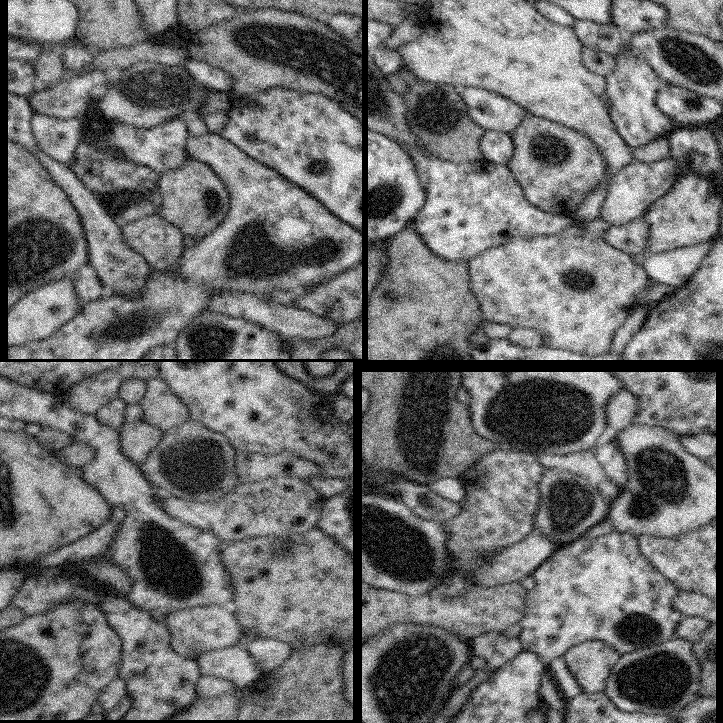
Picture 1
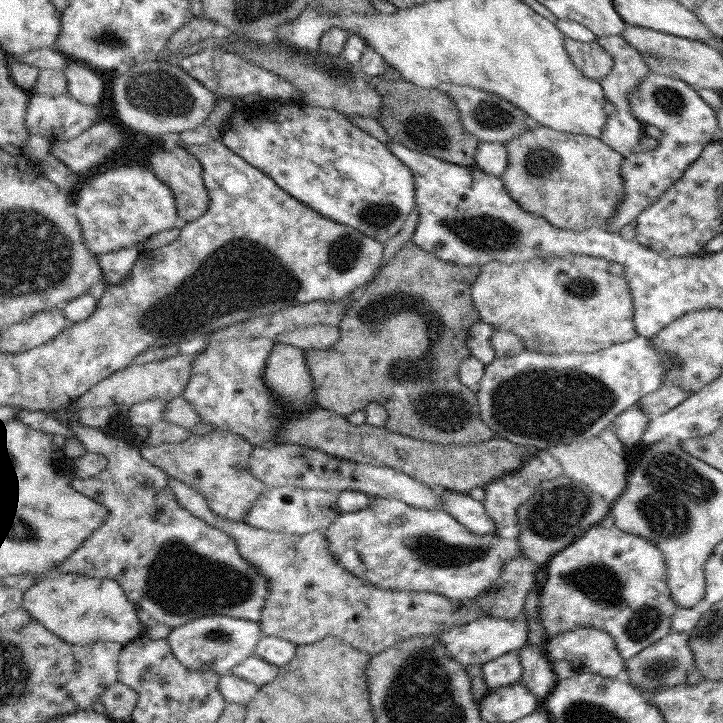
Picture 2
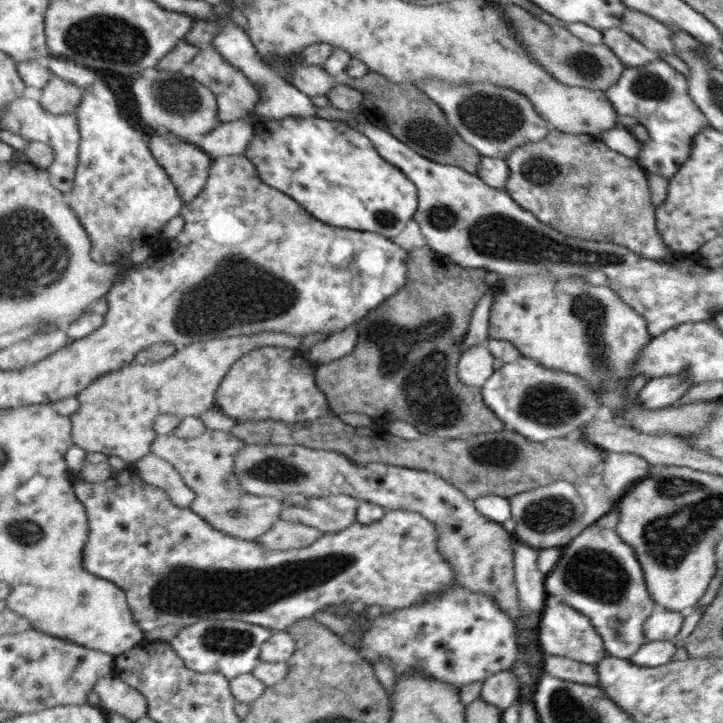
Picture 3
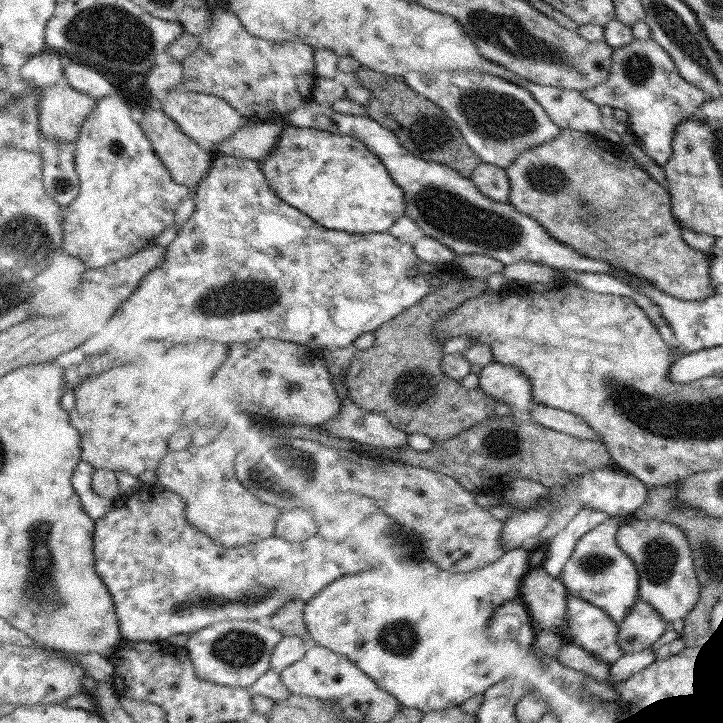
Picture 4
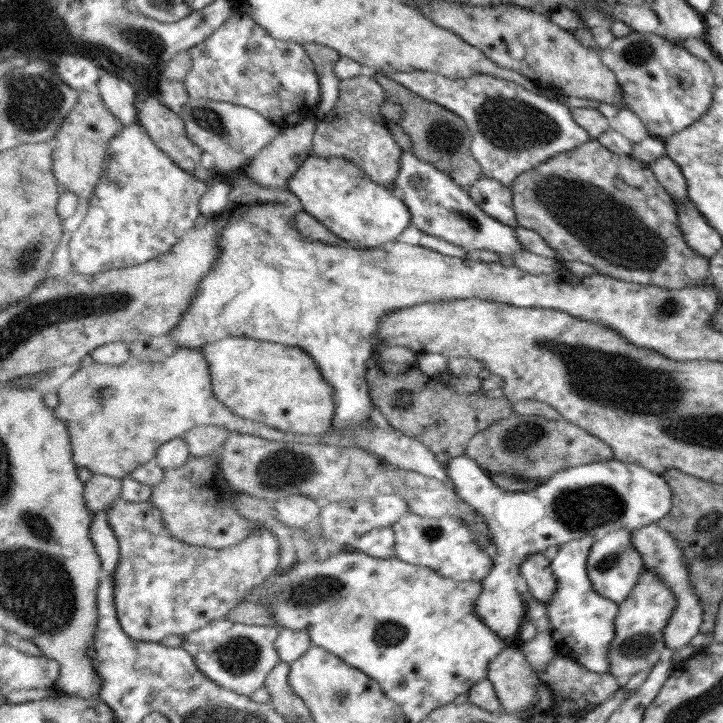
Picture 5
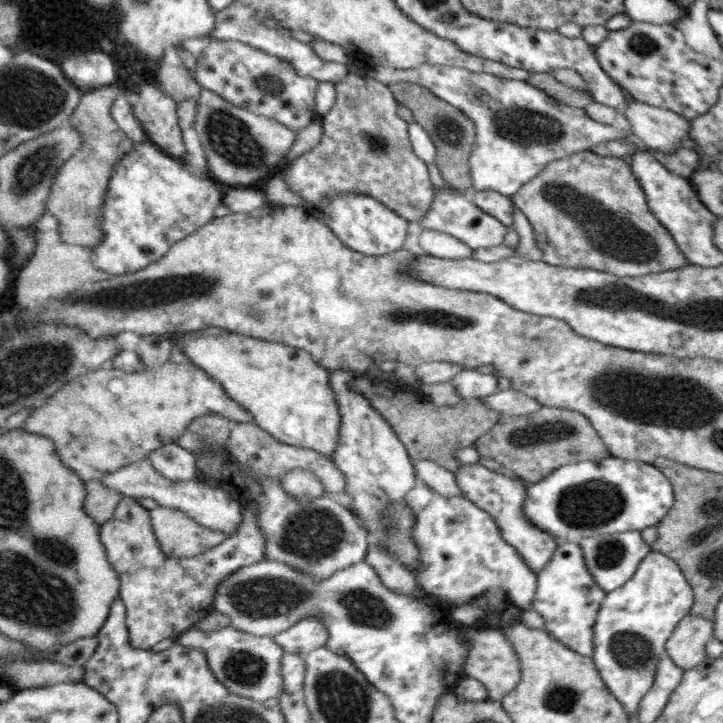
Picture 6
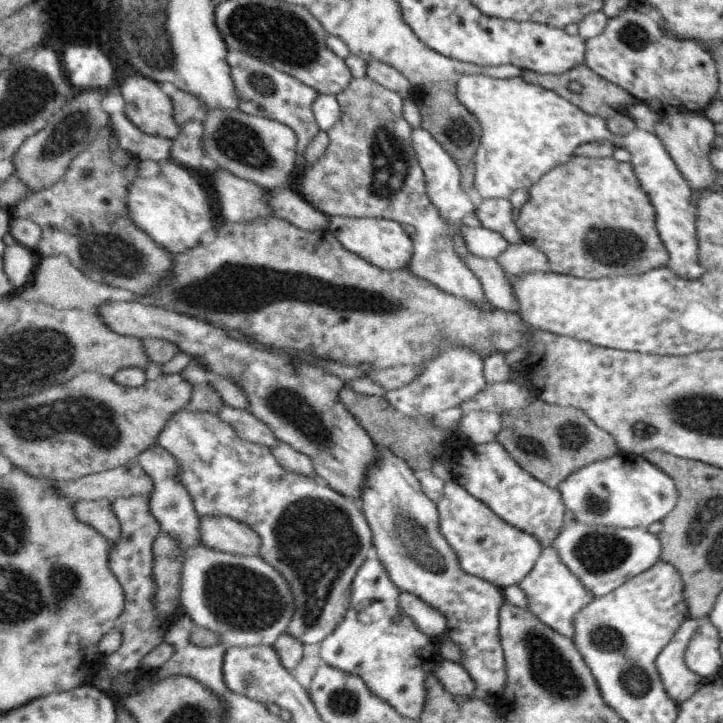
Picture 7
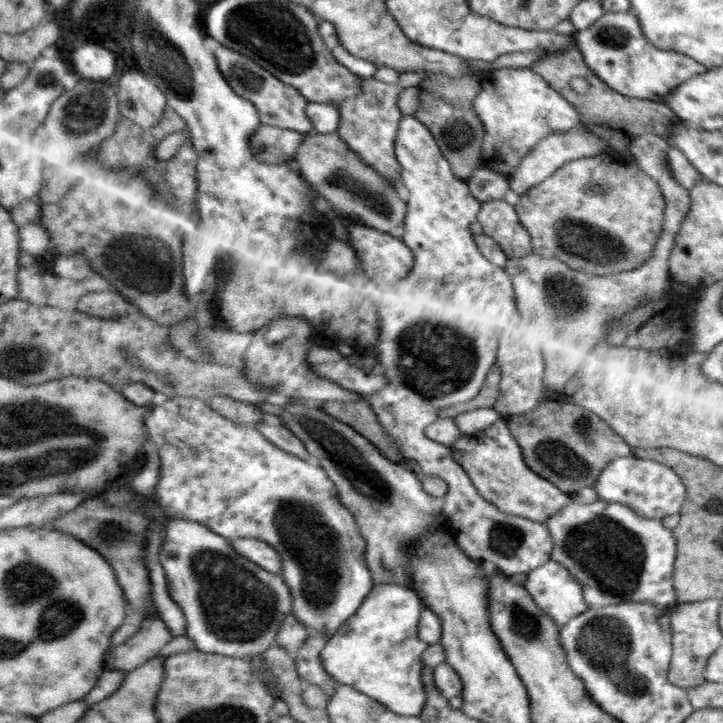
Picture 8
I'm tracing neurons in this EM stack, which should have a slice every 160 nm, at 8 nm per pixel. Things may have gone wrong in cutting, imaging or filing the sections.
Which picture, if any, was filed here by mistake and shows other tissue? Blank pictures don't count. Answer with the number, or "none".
none

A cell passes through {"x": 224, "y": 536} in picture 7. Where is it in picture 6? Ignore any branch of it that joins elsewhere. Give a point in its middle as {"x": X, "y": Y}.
{"x": 213, "y": 507}

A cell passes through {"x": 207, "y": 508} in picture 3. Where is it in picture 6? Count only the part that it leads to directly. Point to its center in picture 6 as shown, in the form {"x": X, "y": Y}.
{"x": 182, "y": 537}

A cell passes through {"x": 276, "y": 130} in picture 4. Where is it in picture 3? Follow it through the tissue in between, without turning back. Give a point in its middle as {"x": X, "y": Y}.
{"x": 229, "y": 139}

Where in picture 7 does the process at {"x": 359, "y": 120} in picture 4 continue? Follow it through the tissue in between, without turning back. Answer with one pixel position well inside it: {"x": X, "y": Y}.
{"x": 480, "y": 241}

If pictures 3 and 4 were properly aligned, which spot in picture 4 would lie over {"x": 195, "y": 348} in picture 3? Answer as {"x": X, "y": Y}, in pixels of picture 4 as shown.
{"x": 189, "y": 345}

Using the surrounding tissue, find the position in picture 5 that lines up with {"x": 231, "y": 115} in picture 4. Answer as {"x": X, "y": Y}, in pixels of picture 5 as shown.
{"x": 236, "y": 119}

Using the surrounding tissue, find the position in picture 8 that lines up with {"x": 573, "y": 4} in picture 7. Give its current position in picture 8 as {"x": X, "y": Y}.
{"x": 568, "y": 2}

